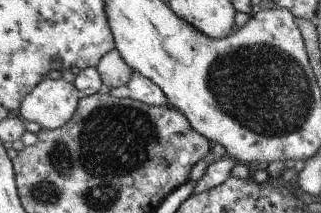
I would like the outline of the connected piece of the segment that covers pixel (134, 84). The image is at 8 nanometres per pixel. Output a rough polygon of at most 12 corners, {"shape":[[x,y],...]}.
{"shape":[[136,71],[110,94],[169,106],[162,88]]}

